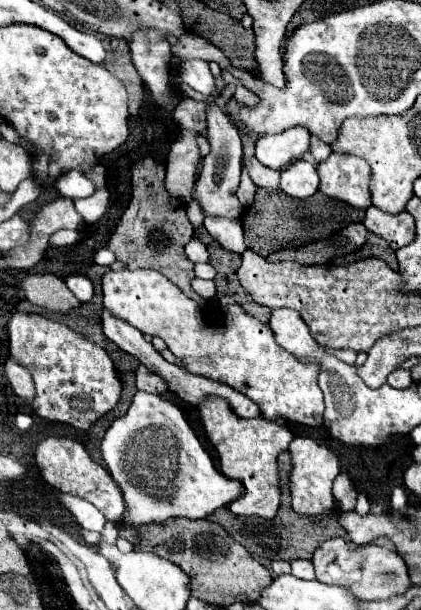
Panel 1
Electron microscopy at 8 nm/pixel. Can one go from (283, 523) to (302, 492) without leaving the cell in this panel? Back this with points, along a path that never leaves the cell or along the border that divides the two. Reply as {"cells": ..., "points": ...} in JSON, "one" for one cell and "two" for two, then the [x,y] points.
{"cells":"two","points":[[289,485],[291,507],[295,513],[298,513],[298,516],[310,518],[330,516],[333,507],[336,506]]}

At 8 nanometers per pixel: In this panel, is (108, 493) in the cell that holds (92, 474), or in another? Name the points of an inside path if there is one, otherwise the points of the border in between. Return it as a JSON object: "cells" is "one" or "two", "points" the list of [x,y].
{"cells":"one","points":[[102,483]]}

